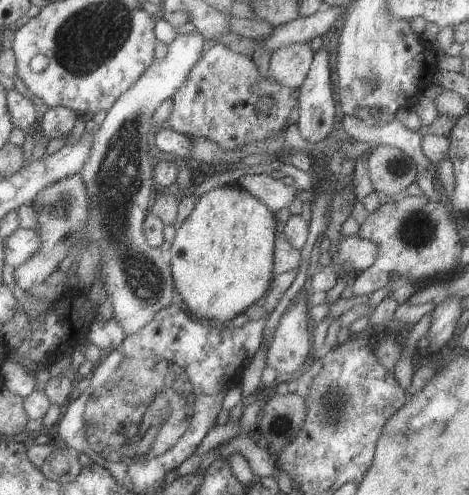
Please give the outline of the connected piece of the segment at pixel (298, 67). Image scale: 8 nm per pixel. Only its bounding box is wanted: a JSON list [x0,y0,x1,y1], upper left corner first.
[268,44,314,98]

